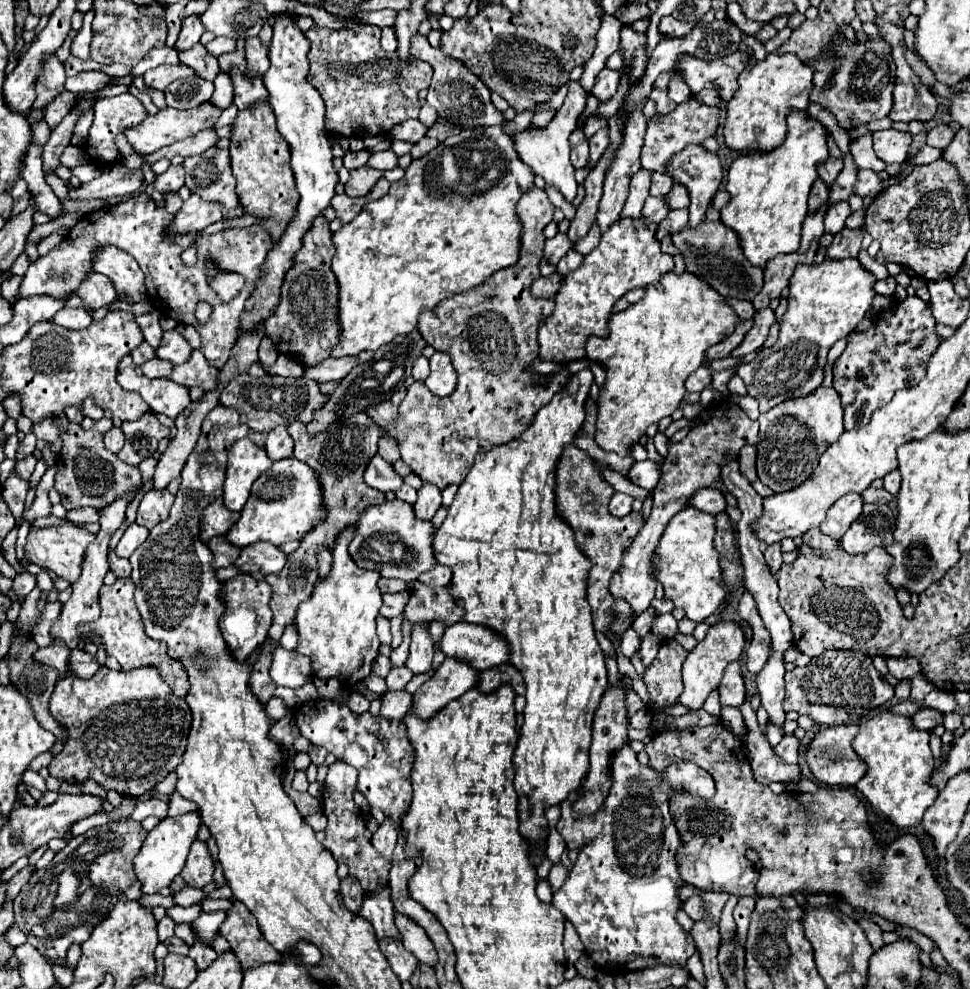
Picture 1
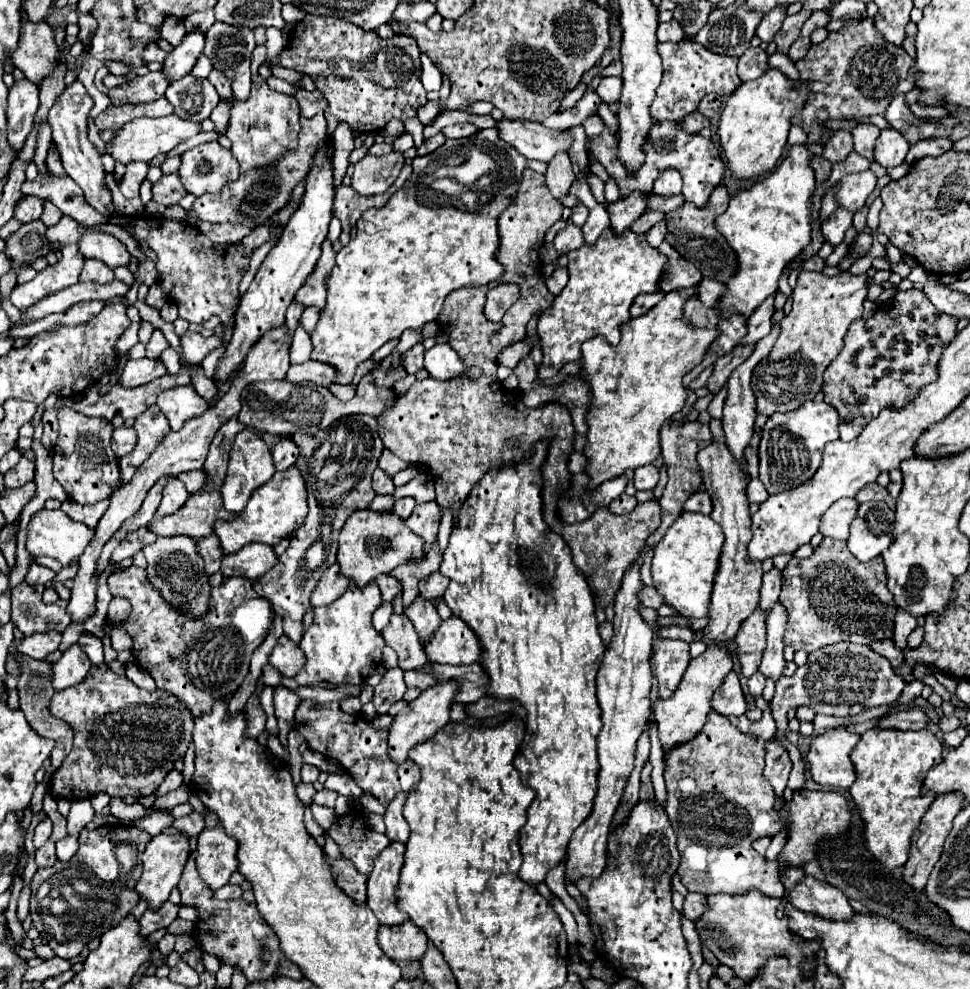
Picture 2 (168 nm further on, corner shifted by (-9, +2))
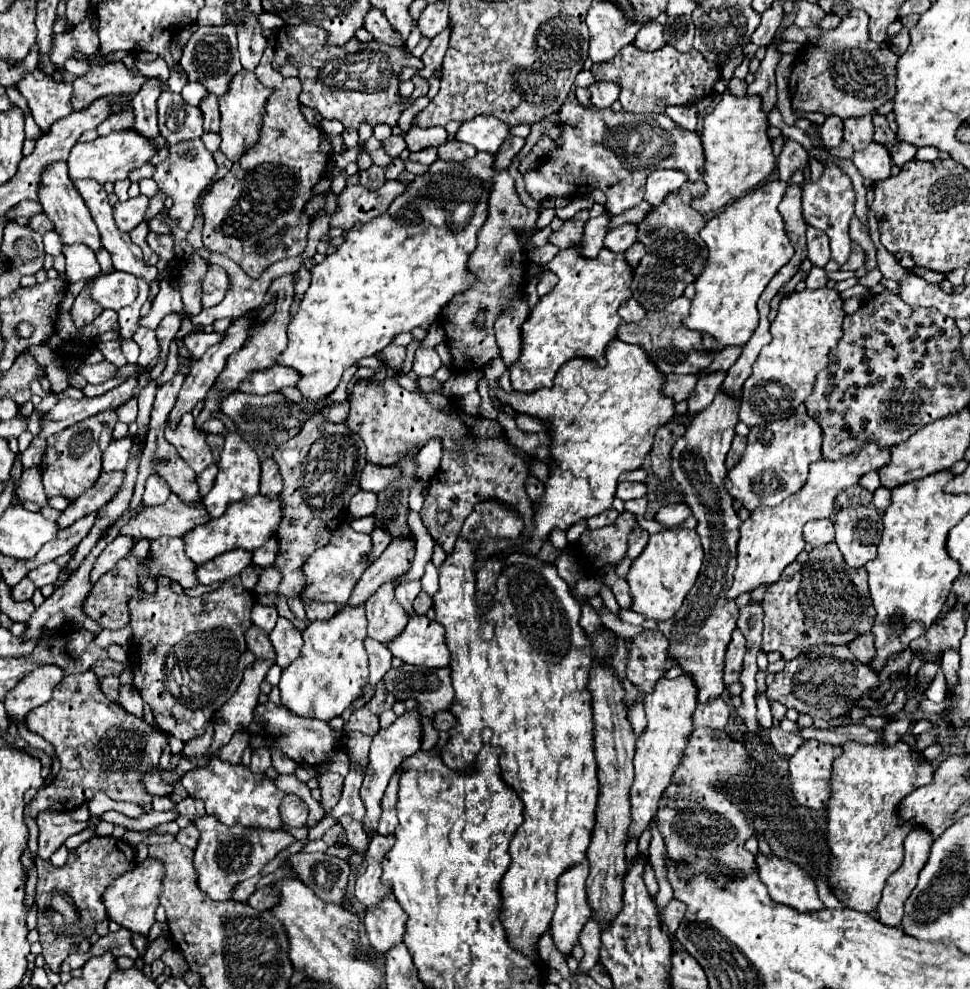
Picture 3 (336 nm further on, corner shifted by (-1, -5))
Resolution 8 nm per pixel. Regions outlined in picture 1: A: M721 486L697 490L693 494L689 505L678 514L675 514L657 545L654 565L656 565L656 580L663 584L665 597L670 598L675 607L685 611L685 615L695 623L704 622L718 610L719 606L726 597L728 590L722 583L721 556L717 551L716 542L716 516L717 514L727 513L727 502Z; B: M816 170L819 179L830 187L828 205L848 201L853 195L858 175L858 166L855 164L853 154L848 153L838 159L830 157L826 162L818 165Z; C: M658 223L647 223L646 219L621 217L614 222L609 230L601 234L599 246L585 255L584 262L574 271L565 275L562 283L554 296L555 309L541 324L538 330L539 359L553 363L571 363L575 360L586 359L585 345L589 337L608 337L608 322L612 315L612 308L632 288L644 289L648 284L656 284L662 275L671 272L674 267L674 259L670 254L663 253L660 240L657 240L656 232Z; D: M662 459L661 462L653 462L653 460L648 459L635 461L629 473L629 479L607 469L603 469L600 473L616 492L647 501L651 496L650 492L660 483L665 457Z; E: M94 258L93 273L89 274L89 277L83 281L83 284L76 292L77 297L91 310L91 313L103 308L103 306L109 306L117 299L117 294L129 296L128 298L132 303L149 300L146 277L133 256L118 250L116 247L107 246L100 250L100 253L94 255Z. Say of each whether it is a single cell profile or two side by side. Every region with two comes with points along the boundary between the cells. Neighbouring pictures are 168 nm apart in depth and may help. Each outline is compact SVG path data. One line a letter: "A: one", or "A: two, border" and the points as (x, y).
A: two, border (689, 505), (711, 513), (715, 517)
B: two, border (842, 156), (843, 166), (836, 179), (829, 186)
C: one
D: two, border (629, 478), (639, 485), (649, 492)
E: two, border (93, 271), (105, 276), (117, 293)

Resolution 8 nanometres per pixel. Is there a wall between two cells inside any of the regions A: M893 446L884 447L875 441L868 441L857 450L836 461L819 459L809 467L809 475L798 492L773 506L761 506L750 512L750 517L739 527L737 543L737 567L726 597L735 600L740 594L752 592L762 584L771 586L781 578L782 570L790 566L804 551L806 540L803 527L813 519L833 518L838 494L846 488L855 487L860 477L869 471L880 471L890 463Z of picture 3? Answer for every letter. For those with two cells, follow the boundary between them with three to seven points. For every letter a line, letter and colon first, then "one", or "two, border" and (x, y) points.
A: one

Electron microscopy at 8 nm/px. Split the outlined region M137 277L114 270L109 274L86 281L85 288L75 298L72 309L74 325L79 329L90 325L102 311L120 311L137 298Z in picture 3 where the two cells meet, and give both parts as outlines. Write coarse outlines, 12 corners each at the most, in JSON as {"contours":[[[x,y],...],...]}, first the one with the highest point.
{"contours":[[[114,270],[86,281],[93,301],[120,311],[137,298],[137,277]],[[86,288],[69,312],[78,330],[105,311]]]}

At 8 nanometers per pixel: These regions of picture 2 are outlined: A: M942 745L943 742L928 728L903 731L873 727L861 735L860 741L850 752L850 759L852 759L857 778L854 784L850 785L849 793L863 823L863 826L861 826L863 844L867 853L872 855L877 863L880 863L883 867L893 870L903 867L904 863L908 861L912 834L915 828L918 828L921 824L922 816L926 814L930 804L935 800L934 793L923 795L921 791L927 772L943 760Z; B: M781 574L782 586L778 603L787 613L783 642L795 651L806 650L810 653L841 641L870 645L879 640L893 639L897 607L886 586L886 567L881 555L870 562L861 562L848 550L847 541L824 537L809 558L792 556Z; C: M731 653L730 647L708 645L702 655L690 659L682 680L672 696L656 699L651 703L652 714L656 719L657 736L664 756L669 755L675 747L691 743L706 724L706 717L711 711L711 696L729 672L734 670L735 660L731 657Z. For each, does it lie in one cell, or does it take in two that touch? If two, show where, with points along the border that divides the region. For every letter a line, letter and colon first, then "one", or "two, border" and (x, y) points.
A: one
B: one
C: one

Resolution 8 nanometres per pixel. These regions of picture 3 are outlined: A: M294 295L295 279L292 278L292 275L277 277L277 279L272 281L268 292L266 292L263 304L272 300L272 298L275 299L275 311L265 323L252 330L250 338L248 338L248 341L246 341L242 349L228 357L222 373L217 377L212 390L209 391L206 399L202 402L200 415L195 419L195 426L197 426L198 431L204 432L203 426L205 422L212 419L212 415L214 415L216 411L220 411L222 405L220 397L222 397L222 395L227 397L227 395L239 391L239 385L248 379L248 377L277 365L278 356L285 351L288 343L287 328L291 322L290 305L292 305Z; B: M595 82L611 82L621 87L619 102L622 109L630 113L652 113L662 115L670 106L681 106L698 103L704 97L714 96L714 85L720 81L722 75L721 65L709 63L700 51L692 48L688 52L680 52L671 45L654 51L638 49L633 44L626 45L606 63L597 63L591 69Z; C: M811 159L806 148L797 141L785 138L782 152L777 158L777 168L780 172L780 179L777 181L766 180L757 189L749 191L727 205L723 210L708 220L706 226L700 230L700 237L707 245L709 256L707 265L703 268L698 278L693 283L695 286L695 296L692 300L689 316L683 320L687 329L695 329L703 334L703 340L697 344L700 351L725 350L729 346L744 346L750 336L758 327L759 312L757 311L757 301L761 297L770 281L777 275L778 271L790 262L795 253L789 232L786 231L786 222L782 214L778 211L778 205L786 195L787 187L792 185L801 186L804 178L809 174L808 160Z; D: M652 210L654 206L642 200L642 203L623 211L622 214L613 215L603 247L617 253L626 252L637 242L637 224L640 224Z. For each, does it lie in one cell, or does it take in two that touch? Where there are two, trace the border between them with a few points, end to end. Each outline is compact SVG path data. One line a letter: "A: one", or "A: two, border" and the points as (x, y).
A: one
B: one
C: two, border (806, 176), (798, 170), (787, 181), (779, 179)
D: two, border (636, 224), (631, 222), (625, 223), (609, 230)

